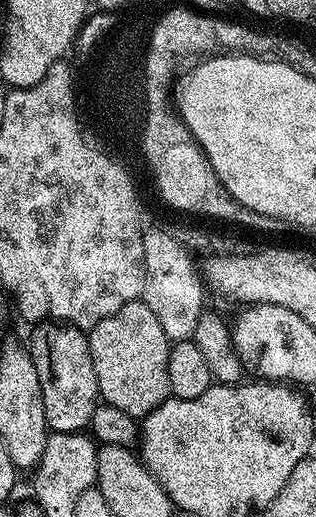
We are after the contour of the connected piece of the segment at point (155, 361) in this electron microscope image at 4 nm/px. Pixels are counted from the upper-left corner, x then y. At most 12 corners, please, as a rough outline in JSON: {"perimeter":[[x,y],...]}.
{"perimeter":[[121,305],[87,340],[102,402],[141,421],[171,395],[153,309]]}

